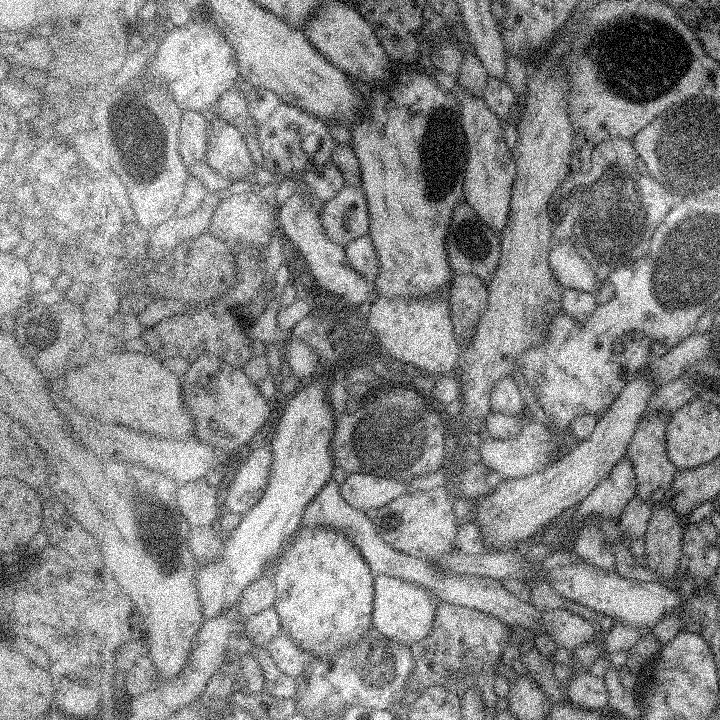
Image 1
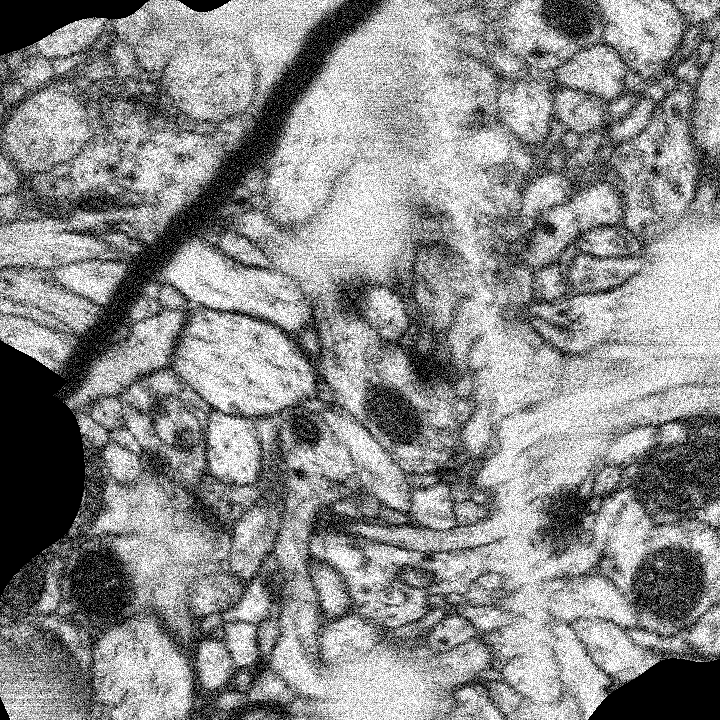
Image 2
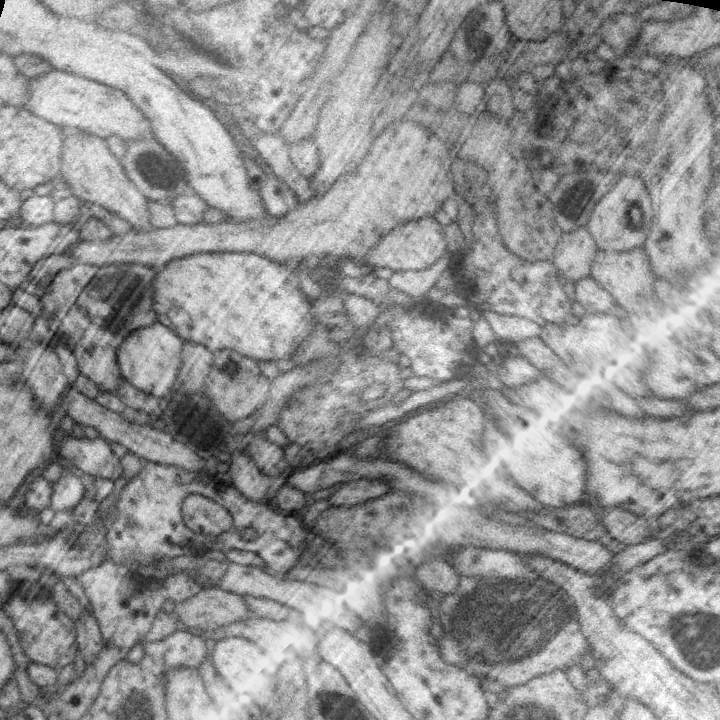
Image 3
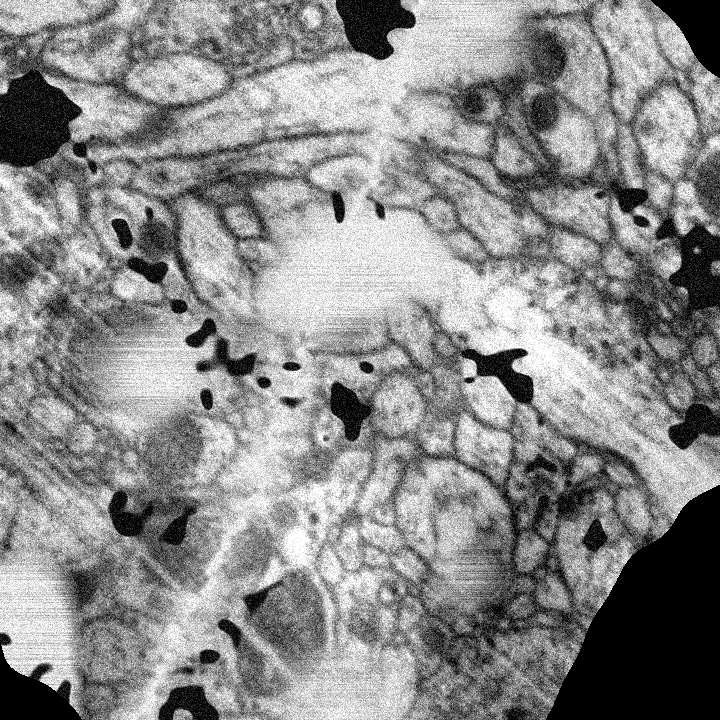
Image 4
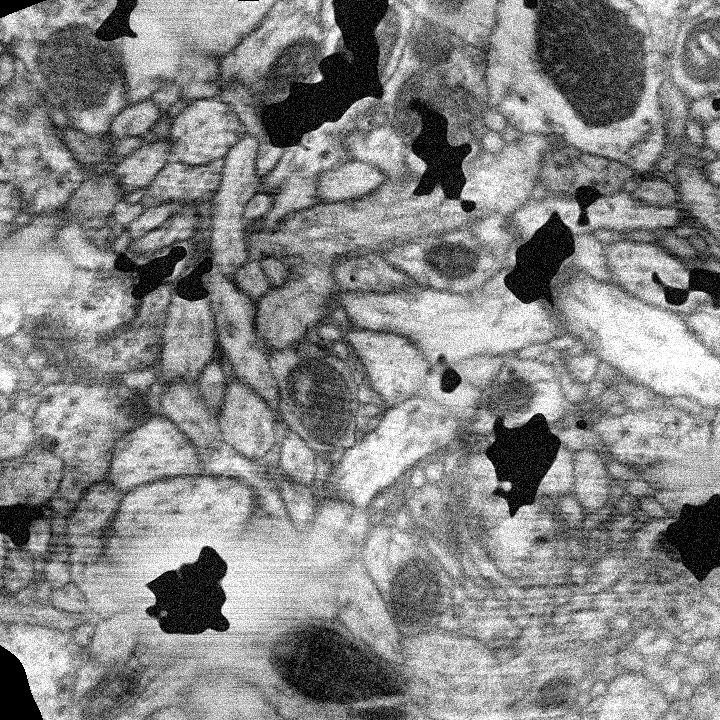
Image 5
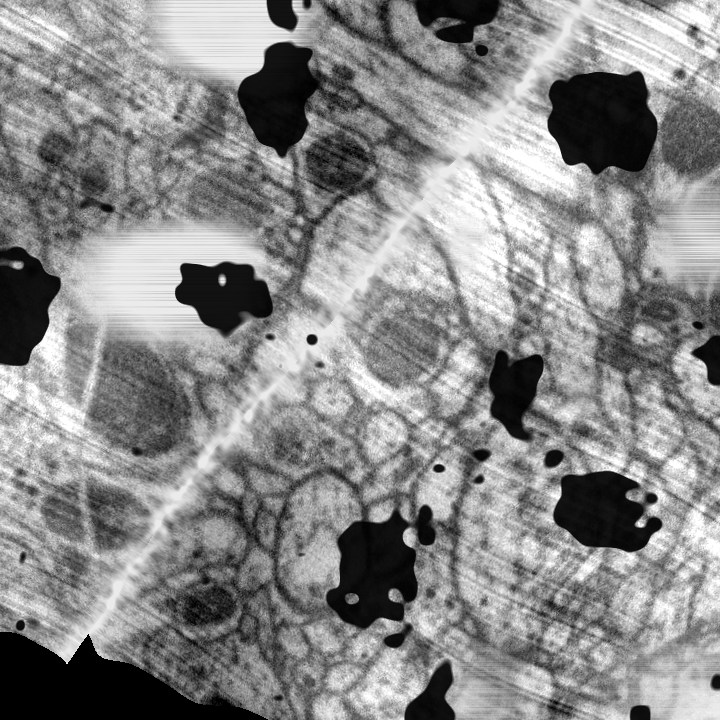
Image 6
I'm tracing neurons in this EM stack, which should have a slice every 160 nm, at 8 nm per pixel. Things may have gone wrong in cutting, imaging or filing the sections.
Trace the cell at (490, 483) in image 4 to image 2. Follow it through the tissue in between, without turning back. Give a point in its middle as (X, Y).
(235, 365)

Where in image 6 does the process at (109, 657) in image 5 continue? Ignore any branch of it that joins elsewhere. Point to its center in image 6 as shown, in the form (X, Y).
(260, 568)

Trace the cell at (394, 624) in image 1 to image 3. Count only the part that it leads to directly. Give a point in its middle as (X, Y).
(149, 365)

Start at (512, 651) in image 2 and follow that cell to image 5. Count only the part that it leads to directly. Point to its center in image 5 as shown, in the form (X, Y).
(196, 184)

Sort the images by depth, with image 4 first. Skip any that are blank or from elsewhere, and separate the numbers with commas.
4, 6, 5, 1, 2, 3

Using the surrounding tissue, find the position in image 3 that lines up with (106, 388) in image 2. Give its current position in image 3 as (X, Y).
(44, 257)

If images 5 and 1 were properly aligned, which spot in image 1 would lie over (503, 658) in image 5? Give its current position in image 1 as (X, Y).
(112, 346)

